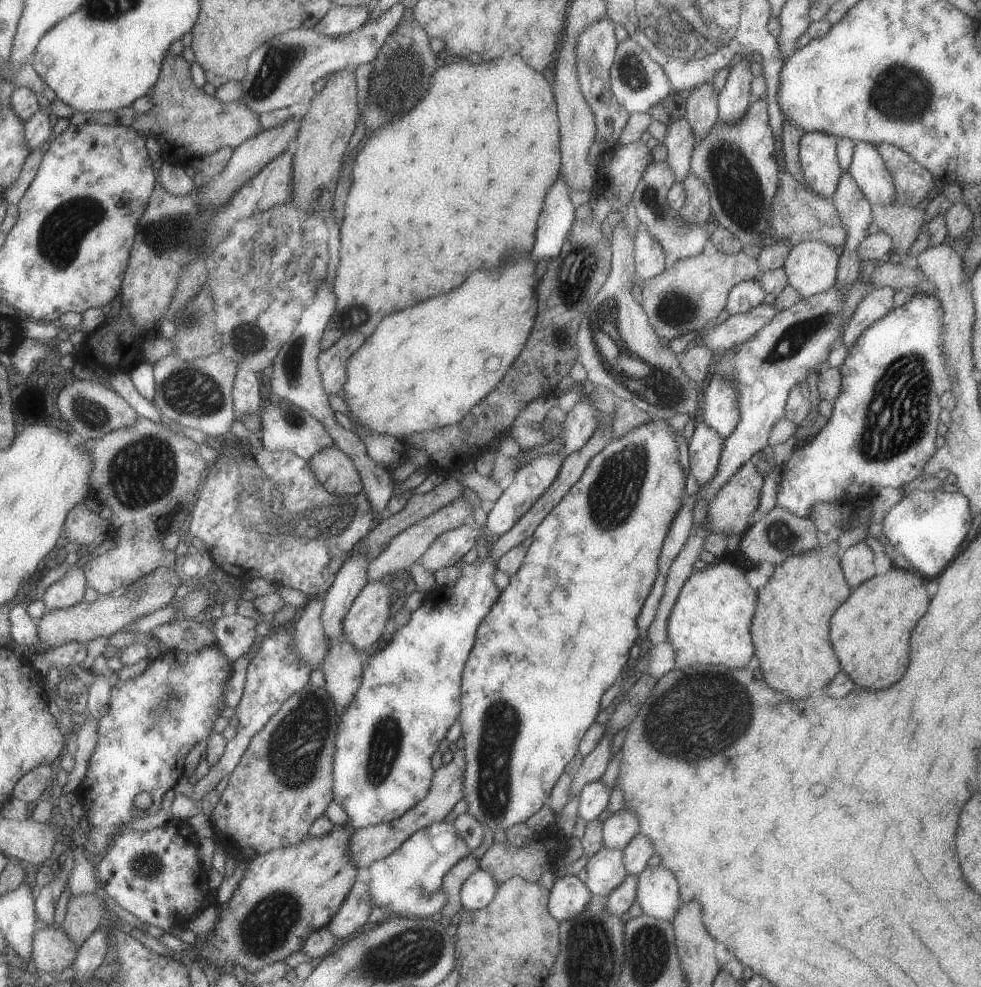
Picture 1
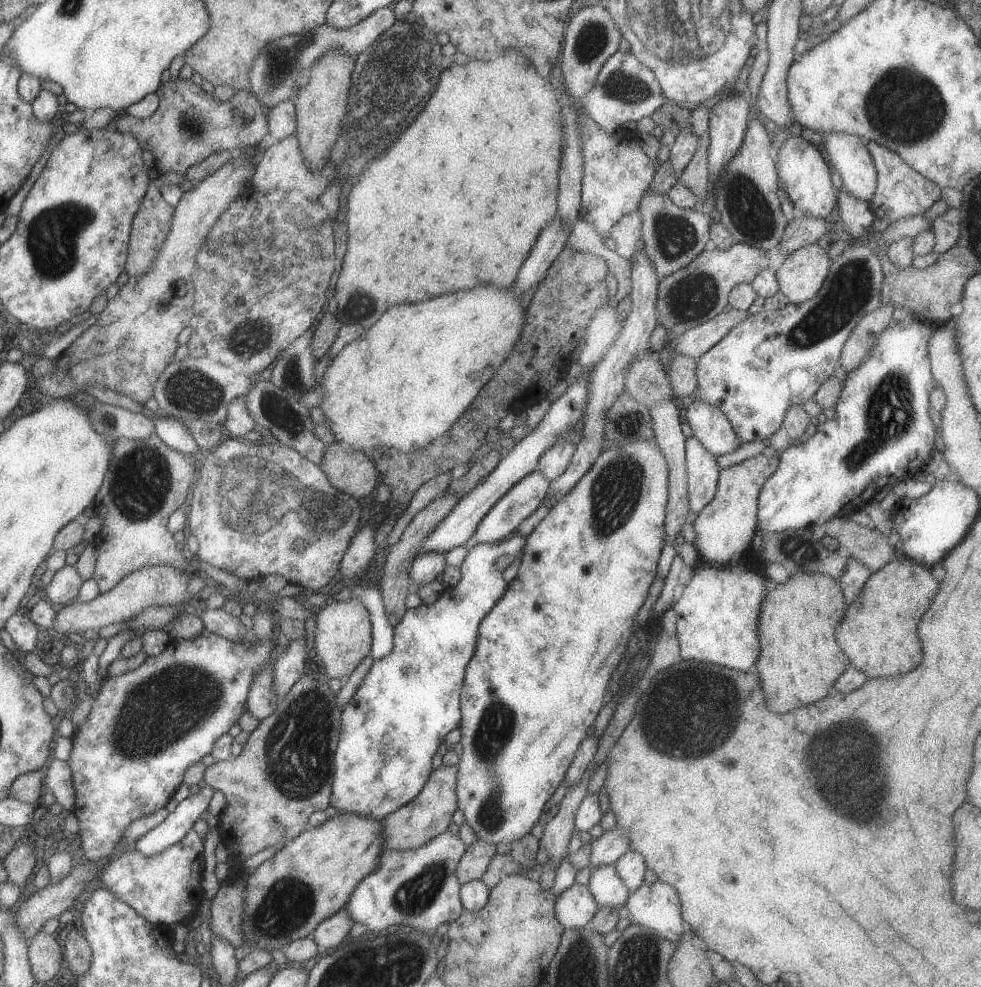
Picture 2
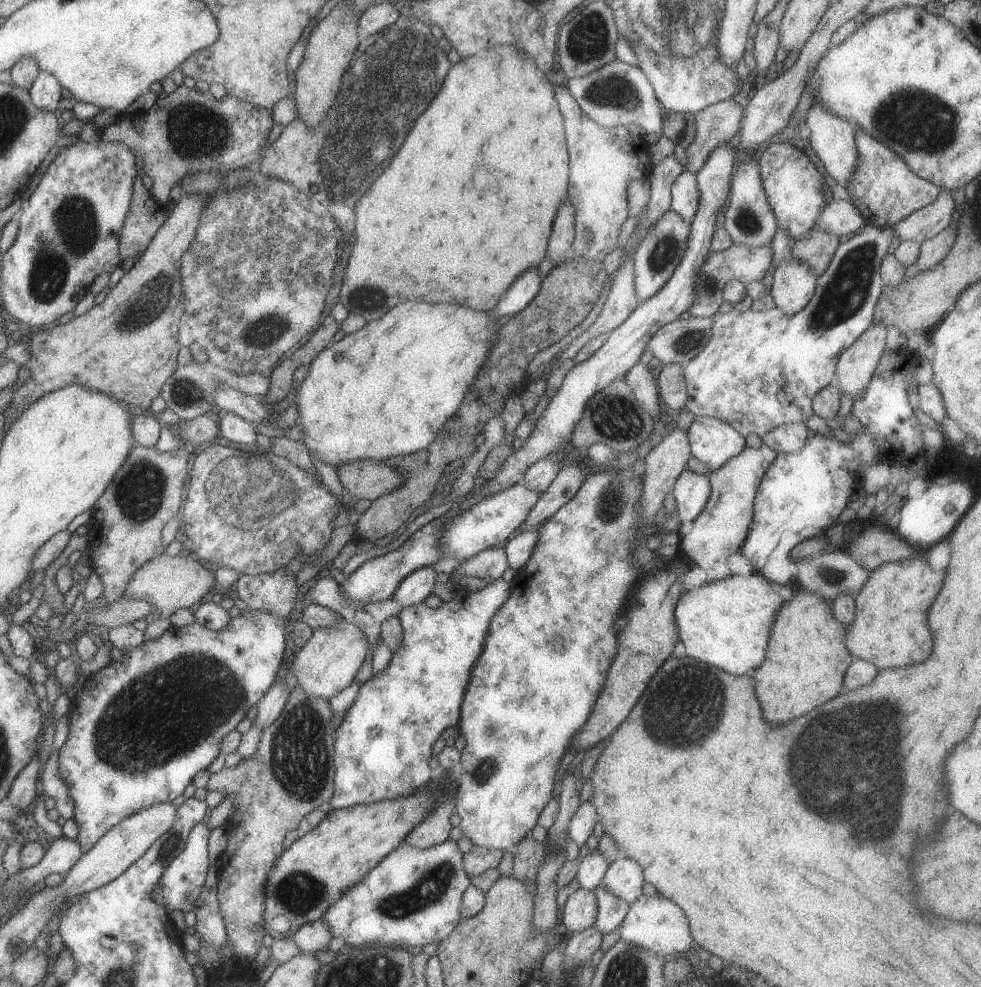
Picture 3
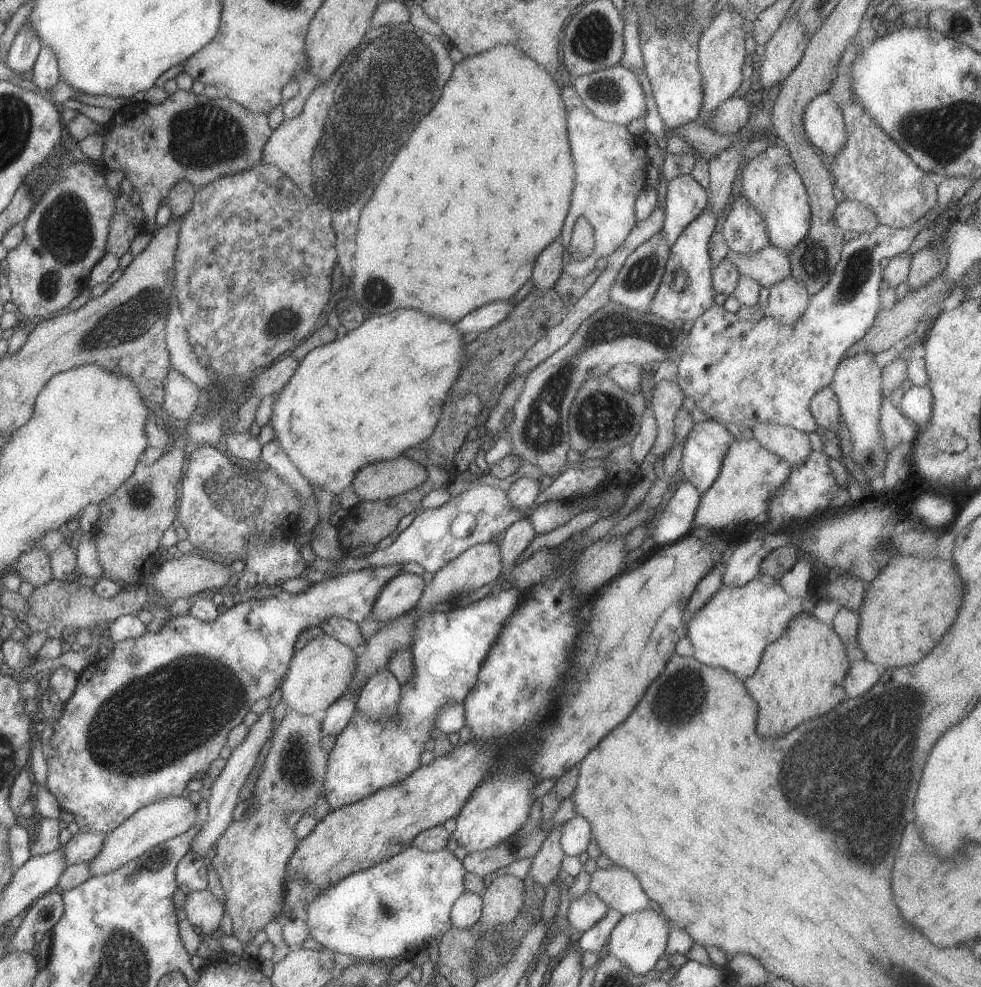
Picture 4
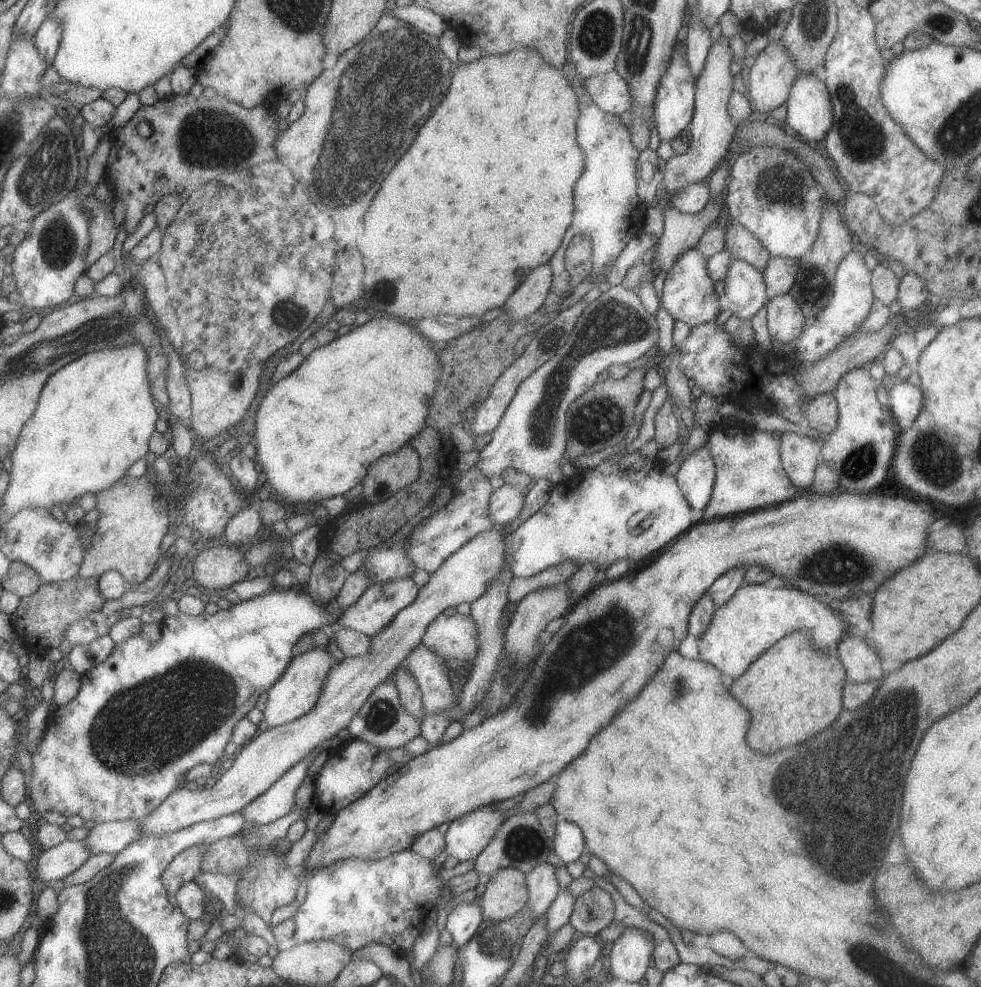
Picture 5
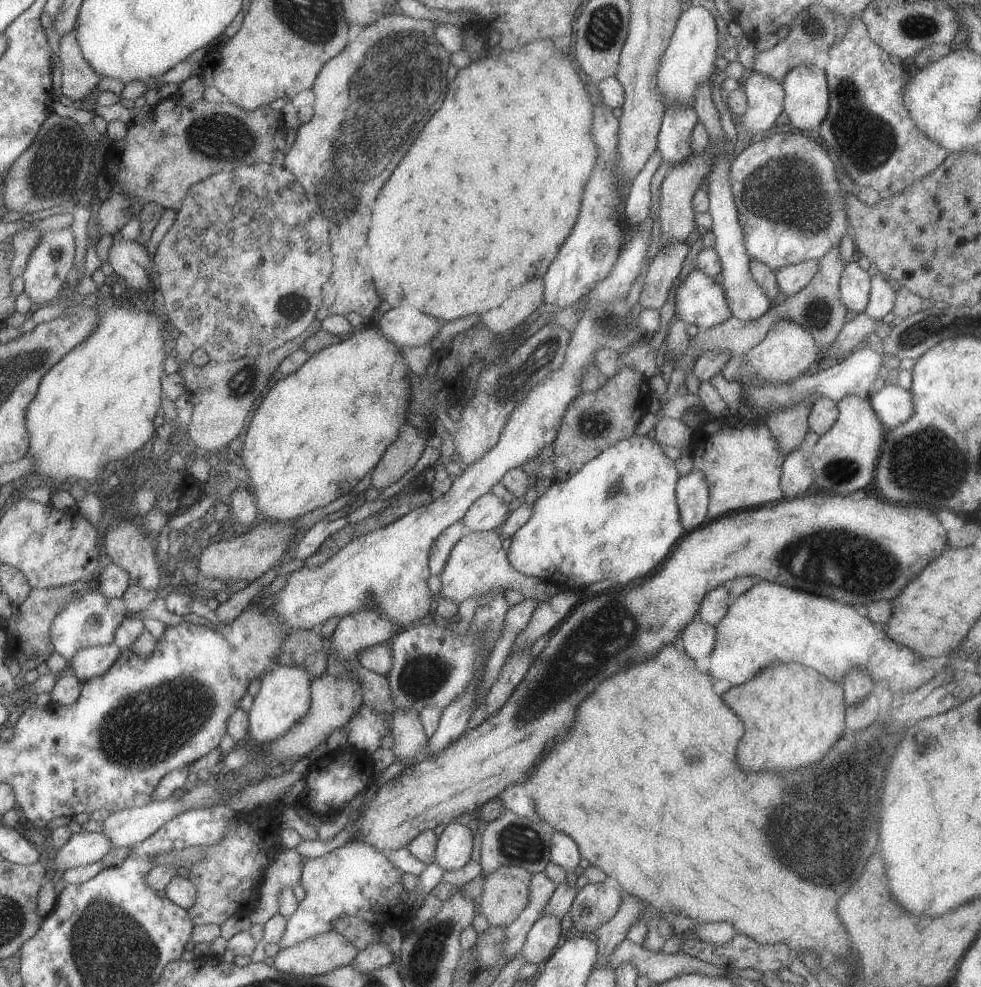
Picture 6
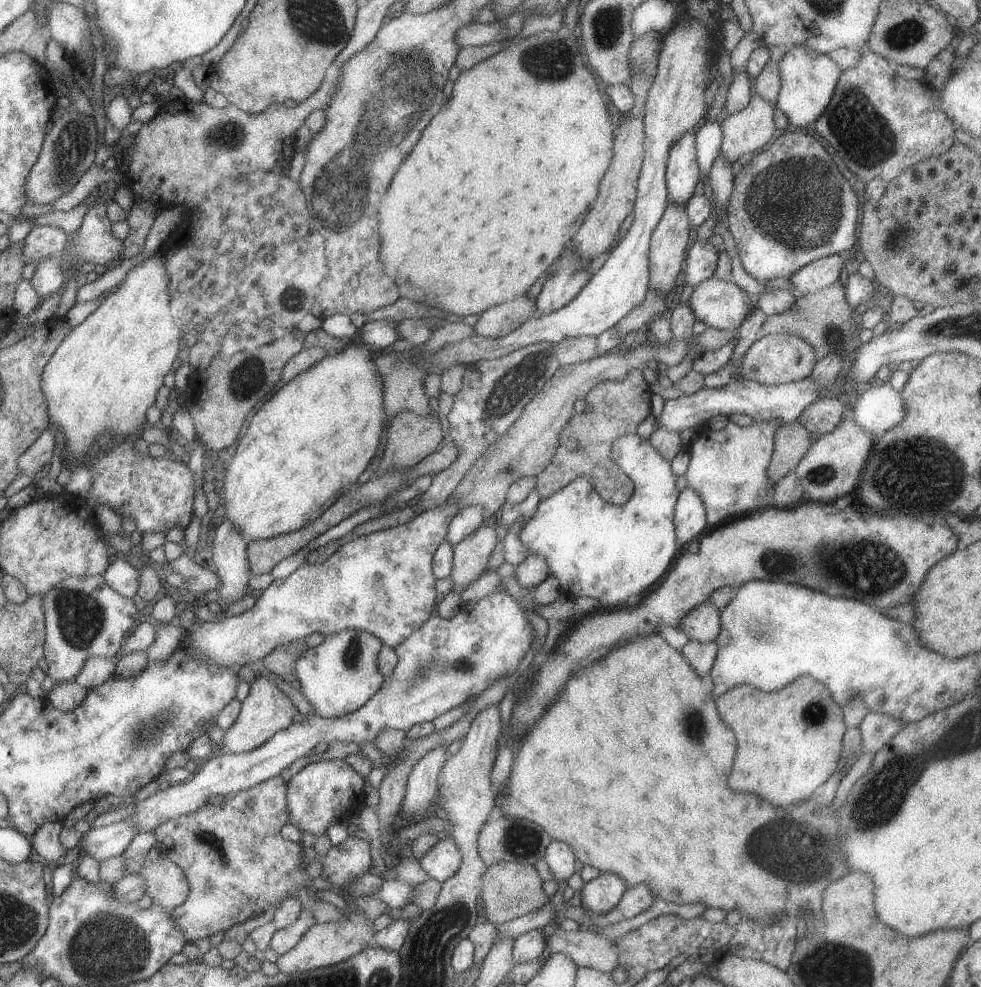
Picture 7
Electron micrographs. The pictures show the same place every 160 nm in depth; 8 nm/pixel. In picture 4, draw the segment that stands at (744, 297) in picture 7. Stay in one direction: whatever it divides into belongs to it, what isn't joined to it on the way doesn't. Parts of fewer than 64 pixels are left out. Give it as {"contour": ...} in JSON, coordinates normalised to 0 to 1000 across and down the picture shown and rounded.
{"contour":[[[721,209],[720,213],[689,241],[689,246],[684,249],[673,291],[665,308],[660,312],[665,318],[681,325],[695,324],[698,327],[701,324],[709,325],[728,308],[729,295],[726,286],[728,268],[723,257],[723,246],[734,227],[734,219]]]}

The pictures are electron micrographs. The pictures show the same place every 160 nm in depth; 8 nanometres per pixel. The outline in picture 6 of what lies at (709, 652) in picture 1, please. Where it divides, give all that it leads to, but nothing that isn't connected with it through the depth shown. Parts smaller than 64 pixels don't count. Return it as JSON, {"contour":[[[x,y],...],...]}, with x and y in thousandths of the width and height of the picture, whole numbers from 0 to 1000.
{"contour":[[[773,587],[765,598],[745,609],[741,623],[729,637],[730,652],[718,675],[727,689],[738,687],[746,695],[758,693],[791,669],[831,677],[856,691],[866,676],[881,676],[891,691],[905,691],[906,700],[914,711],[917,704],[933,700],[950,688],[957,692],[977,683],[966,675],[958,681],[934,676],[934,671],[940,667],[924,653],[906,648],[902,636],[893,636],[879,617],[785,589]]]}

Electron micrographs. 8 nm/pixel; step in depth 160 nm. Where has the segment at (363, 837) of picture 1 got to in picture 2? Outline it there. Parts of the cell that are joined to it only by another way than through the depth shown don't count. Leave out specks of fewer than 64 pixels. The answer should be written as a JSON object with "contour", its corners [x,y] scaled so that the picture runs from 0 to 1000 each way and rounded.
{"contour":[[[451,775],[442,780],[432,798],[417,815],[406,819],[389,831],[389,859],[393,861],[422,860],[438,853],[457,841],[461,827],[467,821],[467,777]]]}

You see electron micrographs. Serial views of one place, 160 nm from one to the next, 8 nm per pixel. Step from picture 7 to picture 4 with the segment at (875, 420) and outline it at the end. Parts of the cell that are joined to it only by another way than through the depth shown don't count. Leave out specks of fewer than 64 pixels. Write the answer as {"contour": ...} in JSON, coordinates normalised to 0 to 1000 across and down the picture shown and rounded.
{"contour":[[[932,390],[919,402],[917,415],[936,434],[942,435],[950,421],[950,407],[951,401],[946,390]]]}

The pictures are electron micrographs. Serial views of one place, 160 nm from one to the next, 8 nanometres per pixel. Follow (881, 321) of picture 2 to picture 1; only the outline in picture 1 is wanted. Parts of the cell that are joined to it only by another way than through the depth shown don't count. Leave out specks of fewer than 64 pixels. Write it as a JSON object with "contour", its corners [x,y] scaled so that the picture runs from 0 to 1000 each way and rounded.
{"contour":[[[909,291],[890,292],[875,308],[874,314],[857,338],[858,348],[864,355],[871,347],[874,347],[875,340],[883,335],[883,332],[910,314],[912,299],[913,293]]]}

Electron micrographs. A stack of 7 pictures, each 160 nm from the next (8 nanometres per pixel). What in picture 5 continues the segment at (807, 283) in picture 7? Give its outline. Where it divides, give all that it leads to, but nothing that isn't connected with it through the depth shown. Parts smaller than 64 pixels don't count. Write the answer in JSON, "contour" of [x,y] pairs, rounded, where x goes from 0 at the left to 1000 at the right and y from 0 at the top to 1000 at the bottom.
{"contour":[[[786,259],[777,276],[782,290],[782,301],[786,303],[797,297],[804,297],[815,272],[813,262]]]}

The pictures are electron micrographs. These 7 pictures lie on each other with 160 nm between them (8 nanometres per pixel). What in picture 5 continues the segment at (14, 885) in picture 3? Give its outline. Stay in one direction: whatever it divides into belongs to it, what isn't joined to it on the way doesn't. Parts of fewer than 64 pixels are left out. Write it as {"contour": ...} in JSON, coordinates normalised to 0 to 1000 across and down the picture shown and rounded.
{"contour":[[[137,830],[110,832],[97,836],[84,853],[96,866],[110,864],[117,867],[139,849],[143,849],[142,843],[142,833]]]}

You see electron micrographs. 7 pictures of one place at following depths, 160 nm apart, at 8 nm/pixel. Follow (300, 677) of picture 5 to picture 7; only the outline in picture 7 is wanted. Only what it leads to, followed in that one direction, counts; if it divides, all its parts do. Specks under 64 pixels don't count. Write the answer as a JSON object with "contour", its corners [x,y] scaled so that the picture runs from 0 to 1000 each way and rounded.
{"contour":[[[263,684],[255,694],[255,701],[246,712],[242,733],[229,742],[226,754],[219,756],[220,762],[243,764],[262,759],[275,750],[277,745],[300,734],[300,723],[304,723],[304,718],[280,691],[272,685]]]}

